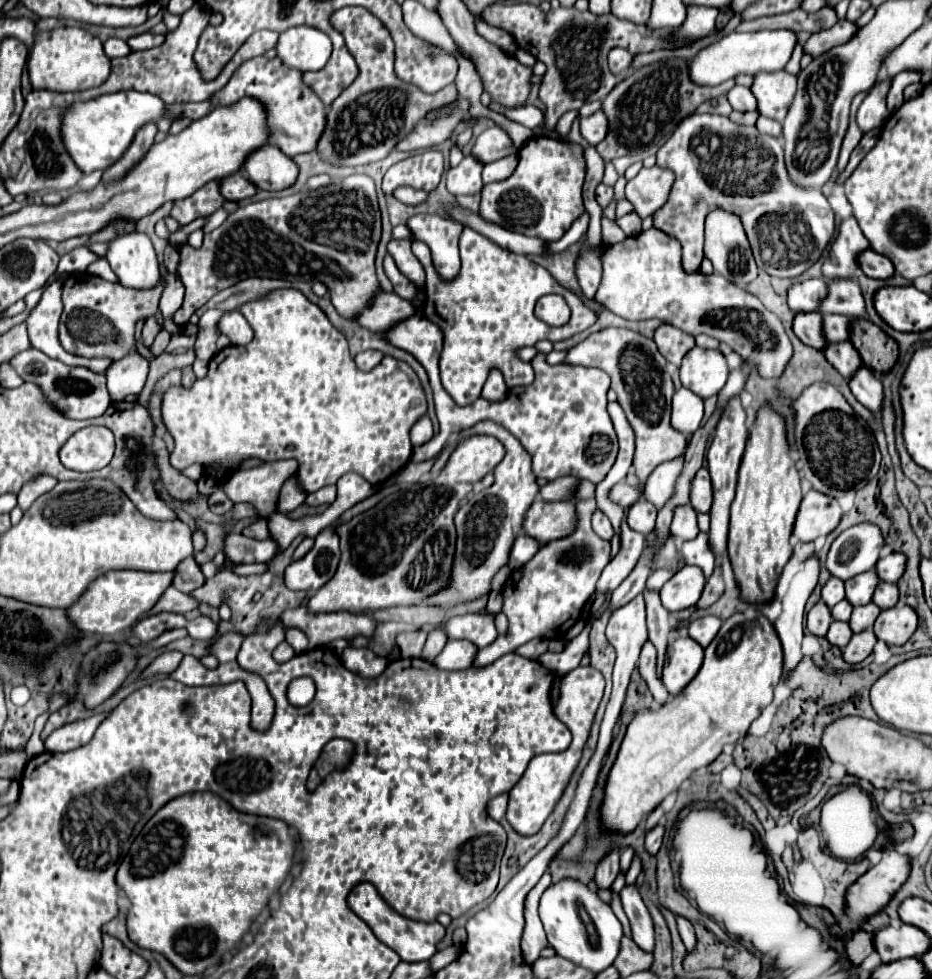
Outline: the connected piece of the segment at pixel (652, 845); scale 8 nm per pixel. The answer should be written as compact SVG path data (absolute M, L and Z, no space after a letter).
M657 825L655 829L651 829L645 837L645 851L649 855L657 855L659 847L661 847L661 841L663 841L663 825Z

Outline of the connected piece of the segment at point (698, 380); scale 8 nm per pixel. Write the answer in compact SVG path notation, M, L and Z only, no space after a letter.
M693 347L681 365L681 383L685 389L693 391L701 399L717 395L725 381L729 369L721 351Z

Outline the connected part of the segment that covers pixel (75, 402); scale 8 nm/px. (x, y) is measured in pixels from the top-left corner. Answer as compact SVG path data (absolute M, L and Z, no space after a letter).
M27 349L19 355L15 355L11 359L11 365L15 367L15 371L19 373L19 377L27 383L35 383L45 399L67 419L93 419L93 417L101 417L107 407L111 405L111 397L107 393L105 387L105 375L101 373L93 373L87 367L69 367L57 359L47 357L45 353L37 351L37 349Z

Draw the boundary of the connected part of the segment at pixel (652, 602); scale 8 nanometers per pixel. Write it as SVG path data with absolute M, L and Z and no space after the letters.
M643 591L643 597L645 597L645 605L647 605L649 641L657 649L657 661L659 661L657 671L661 671L667 641L669 641L669 613L663 611L663 605L659 603L659 591Z

